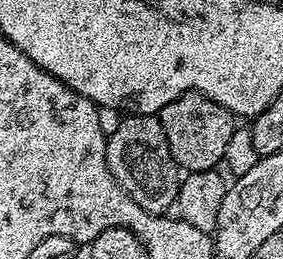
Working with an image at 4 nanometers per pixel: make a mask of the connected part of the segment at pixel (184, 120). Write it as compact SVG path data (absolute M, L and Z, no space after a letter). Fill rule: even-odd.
M186 92L181 98L173 98L173 102L162 108L157 117L168 140L169 154L184 173L218 169L223 164L229 138L233 138L237 127L236 117L225 110L225 106L200 92Z

